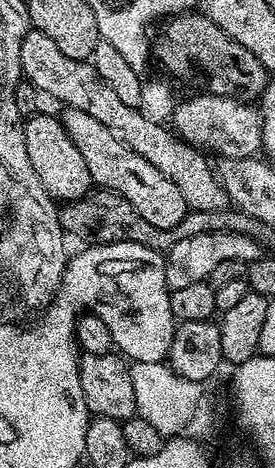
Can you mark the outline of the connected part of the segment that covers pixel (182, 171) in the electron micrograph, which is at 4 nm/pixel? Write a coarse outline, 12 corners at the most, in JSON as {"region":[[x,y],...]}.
{"region":[[27,31],[20,66],[43,97],[92,114],[176,182],[187,209],[227,207],[215,165],[93,63]]}

